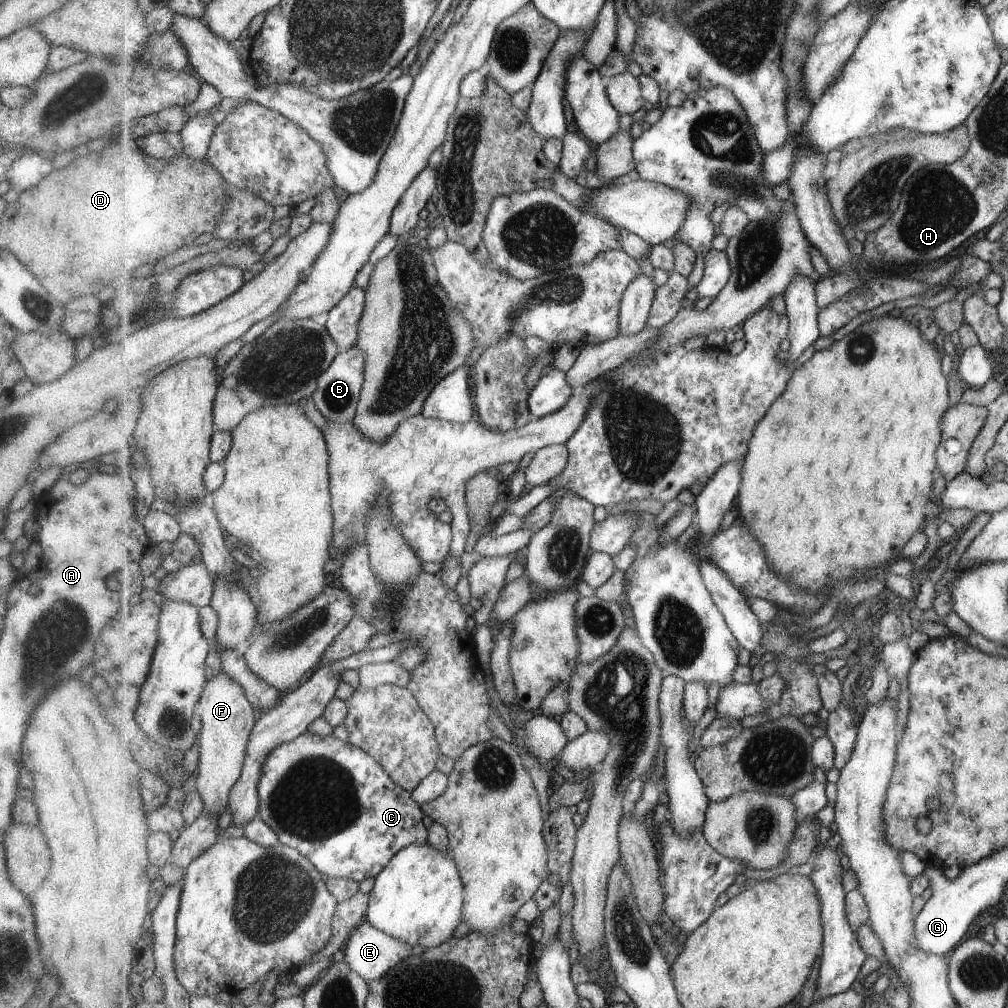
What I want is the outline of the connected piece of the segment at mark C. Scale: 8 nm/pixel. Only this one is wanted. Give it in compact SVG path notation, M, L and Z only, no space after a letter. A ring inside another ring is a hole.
M305 731L295 740L284 742L275 750L272 750L263 763L258 792L260 794L259 816L279 835L280 842L300 851L302 855L305 855L305 858L311 860L321 874L327 877L346 878L358 883L367 880L367 878L374 878L375 880L376 876L387 868L387 865L400 850L411 845L421 846L428 844L429 828L423 826L425 813L422 806L413 800L412 794L408 790L401 788L396 782L393 782L393 779L385 772L385 769L380 762L377 762L376 758L373 758L360 748L349 745L347 741L334 738L331 735L320 737Z

